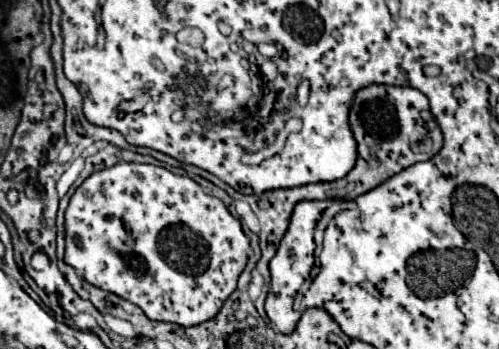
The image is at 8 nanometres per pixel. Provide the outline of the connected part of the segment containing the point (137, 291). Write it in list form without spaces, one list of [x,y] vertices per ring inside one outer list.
[[[120,162],[112,168],[106,168],[106,170],[100,170],[100,172],[94,172],[92,176],[88,176],[78,188],[76,192],[72,194],[70,198],[70,204],[66,208],[66,256],[64,260],[74,266],[76,270],[84,270],[84,278],[106,290],[106,292],[114,292],[118,294],[120,298],[124,300],[130,300],[134,302],[136,306],[140,306],[146,316],[150,320],[162,320],[162,322],[174,322],[178,326],[194,326],[194,324],[202,324],[210,318],[214,318],[218,314],[218,310],[222,308],[224,300],[236,290],[236,282],[238,282],[238,276],[240,272],[244,270],[246,266],[246,250],[250,246],[250,240],[248,236],[242,232],[242,226],[240,226],[240,220],[236,220],[228,208],[224,206],[224,202],[216,196],[210,196],[210,194],[204,194],[202,188],[188,176],[180,176],[180,174],[174,174],[174,172],[168,172],[166,168],[160,168],[160,166],[150,166],[150,164],[134,164],[134,162]]]

